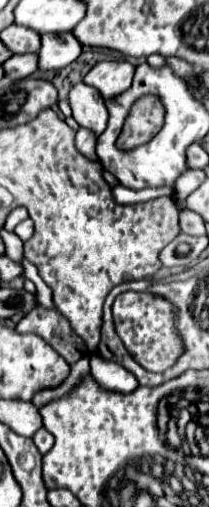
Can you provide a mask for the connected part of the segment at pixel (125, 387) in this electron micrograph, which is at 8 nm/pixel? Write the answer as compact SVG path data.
M91 355L91 377L95 377L95 383L105 391L133 393L139 387L135 375L131 375L125 367L97 355Z

